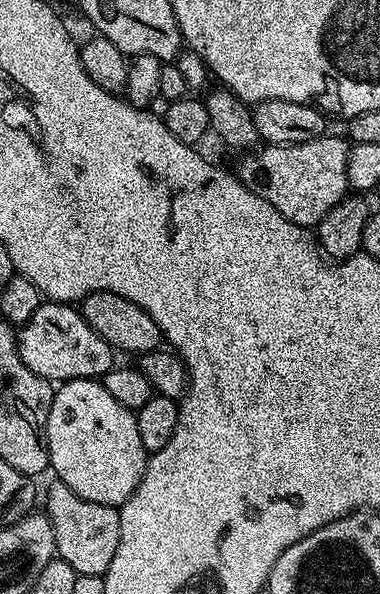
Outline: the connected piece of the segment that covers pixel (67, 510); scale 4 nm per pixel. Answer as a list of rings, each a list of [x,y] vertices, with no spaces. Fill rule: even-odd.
[[[52,481],[49,485],[48,496],[42,499],[42,507],[52,526],[58,558],[66,561],[66,565],[70,565],[77,575],[103,576],[107,573],[110,561],[114,561],[114,552],[118,550],[119,510],[110,505],[86,501],[86,497],[78,497],[70,485],[59,481]]]

